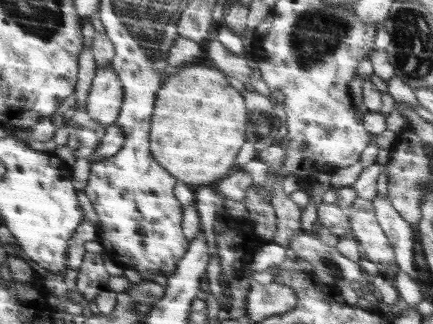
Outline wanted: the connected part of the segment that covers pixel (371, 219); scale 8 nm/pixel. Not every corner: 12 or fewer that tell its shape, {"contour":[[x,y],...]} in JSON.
{"contour":[[373,202],[347,208],[363,256],[393,282],[400,268]]}

